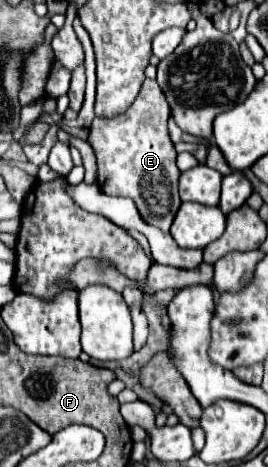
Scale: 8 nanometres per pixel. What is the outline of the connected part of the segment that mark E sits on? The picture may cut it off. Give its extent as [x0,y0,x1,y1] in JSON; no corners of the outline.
[88,79,182,231]

